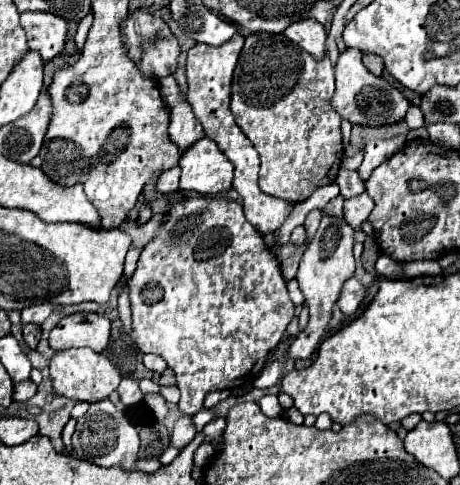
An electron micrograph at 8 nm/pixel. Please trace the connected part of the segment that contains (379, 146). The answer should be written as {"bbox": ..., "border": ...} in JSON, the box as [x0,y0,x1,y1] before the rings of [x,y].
{"bbox":[358,136,406,182],"border":[[[396,136],[396,138],[390,138],[390,140],[372,140],[372,142],[368,142],[366,148],[364,148],[364,162],[358,168],[362,182],[366,182],[372,174],[372,170],[378,168],[390,156],[394,156],[404,144],[406,144],[404,136]]]}

